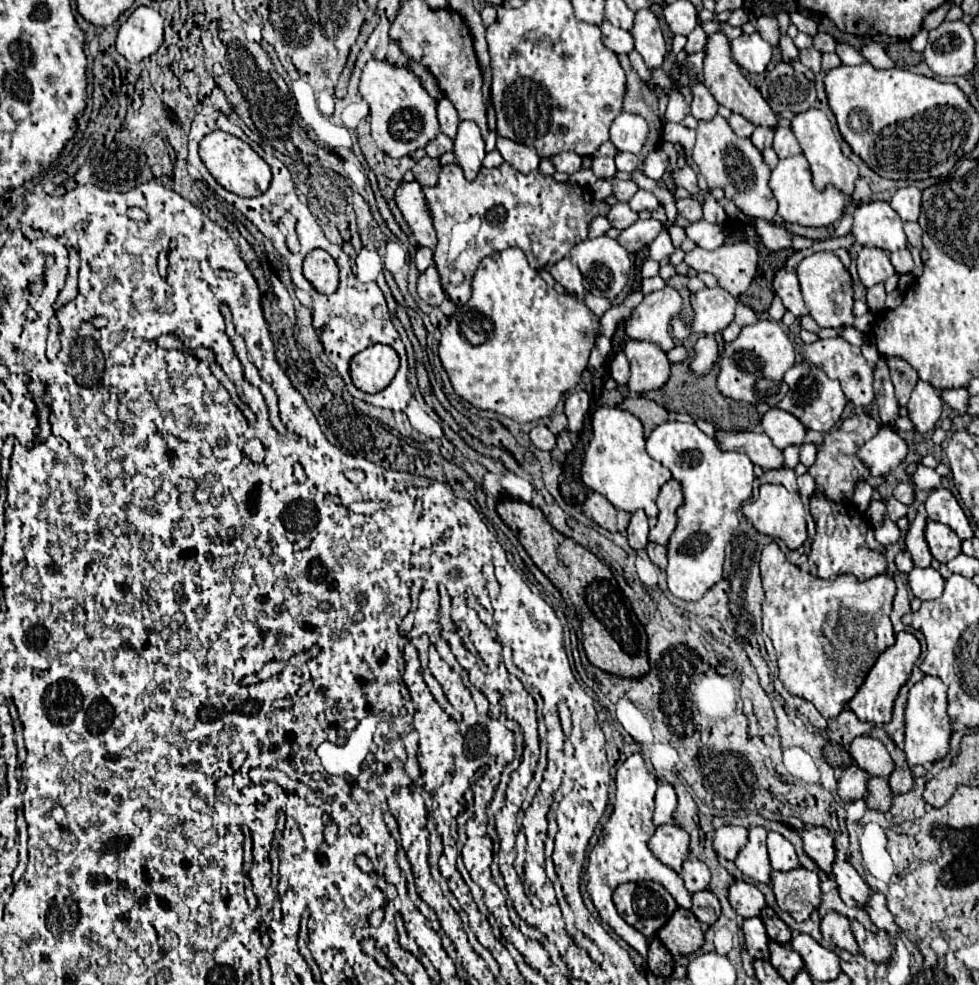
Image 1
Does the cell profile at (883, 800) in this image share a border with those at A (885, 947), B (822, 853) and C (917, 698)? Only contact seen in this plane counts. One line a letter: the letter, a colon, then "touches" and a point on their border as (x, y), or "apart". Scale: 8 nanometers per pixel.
A: apart
B: apart
C: apart

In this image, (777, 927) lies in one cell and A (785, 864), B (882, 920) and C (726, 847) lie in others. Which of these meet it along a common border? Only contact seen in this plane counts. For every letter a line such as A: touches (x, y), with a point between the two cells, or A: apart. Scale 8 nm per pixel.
A: apart
B: apart
C: apart

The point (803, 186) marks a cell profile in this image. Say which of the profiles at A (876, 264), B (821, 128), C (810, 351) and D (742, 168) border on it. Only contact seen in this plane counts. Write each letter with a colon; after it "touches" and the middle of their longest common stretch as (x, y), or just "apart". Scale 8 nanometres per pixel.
A: apart
B: touches (827, 185)
C: apart
D: touches (773, 194)

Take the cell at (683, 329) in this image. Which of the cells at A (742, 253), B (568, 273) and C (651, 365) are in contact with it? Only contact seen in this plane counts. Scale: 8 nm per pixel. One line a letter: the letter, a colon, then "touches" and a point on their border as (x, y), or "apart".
A: touches (727, 291)
B: apart
C: apart

